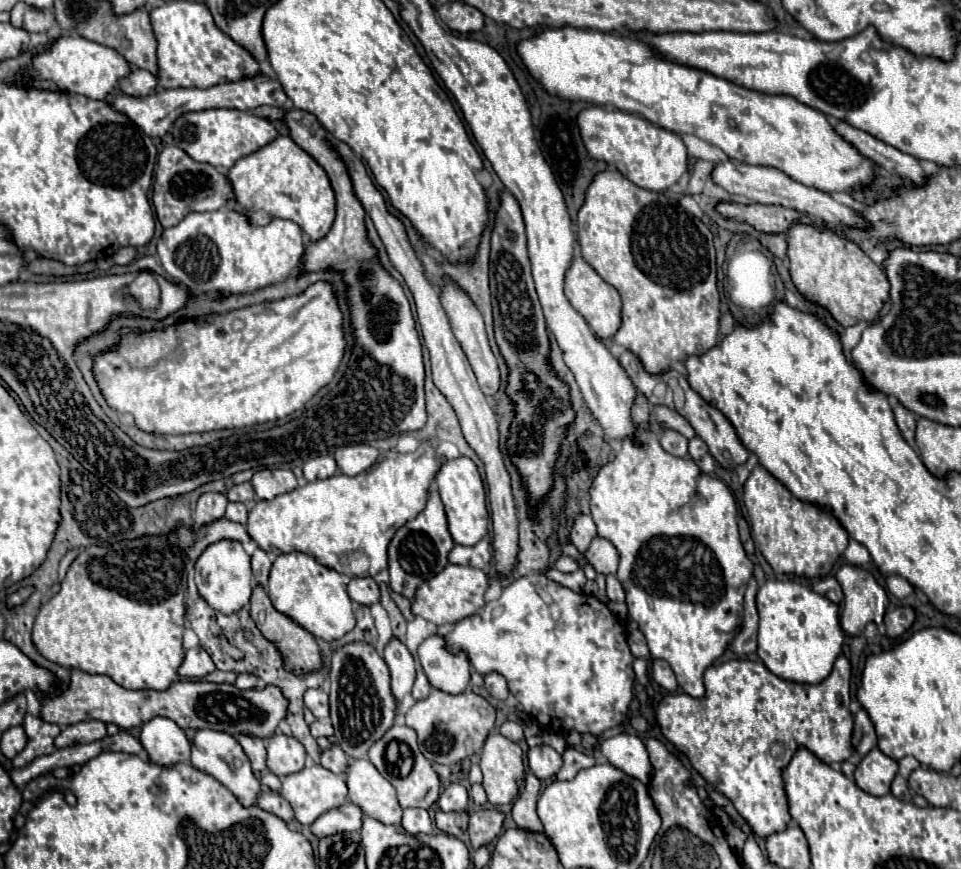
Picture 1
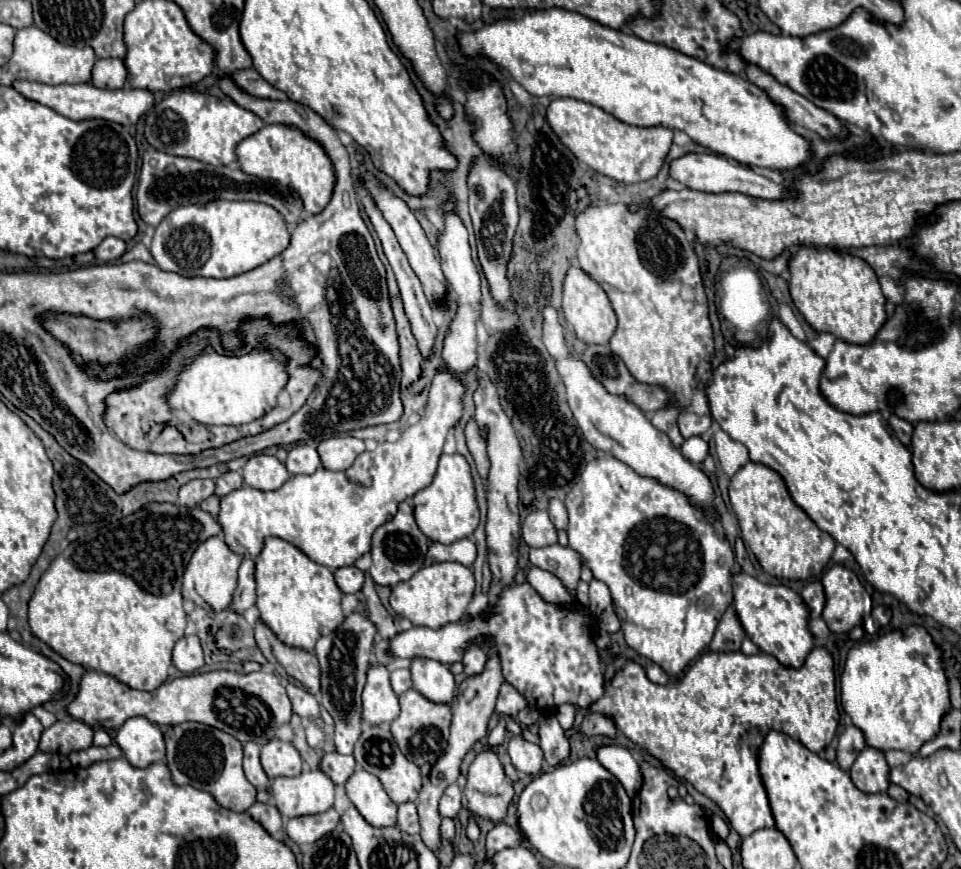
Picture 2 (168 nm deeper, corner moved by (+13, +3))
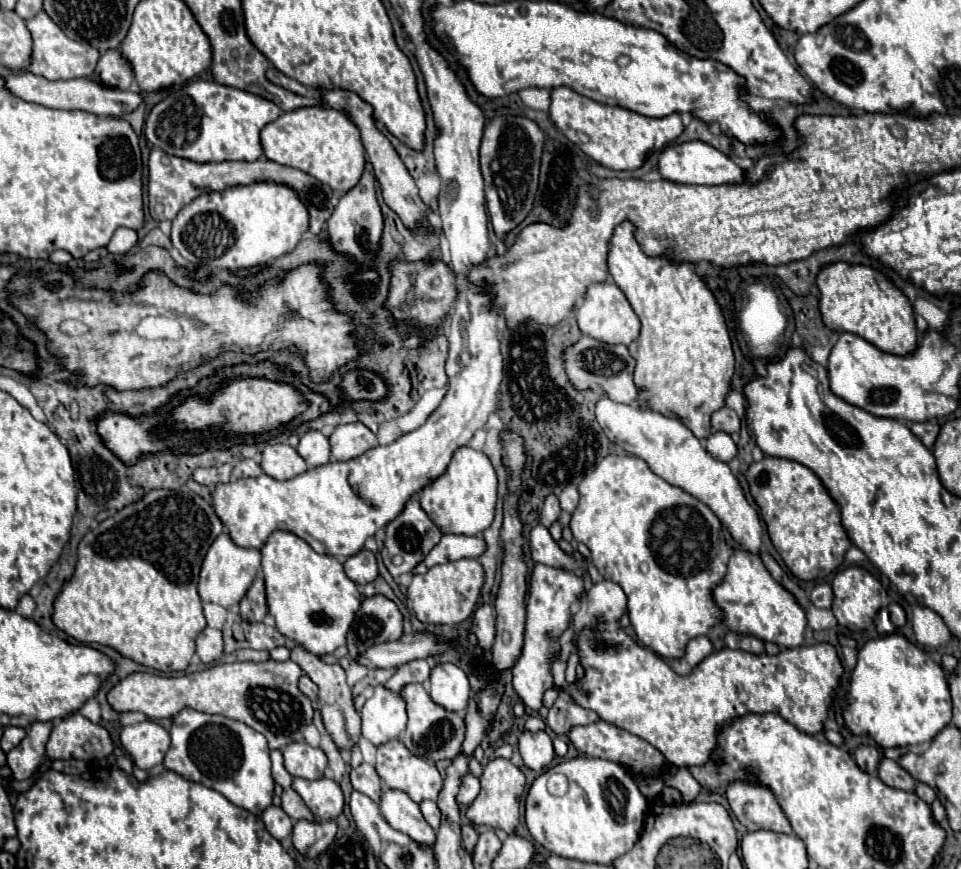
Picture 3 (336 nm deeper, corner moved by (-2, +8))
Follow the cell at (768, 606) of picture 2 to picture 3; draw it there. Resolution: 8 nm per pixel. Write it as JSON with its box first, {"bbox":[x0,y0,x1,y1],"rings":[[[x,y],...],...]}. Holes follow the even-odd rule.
{"bbox":[711,549,807,649],"rings":[[[733,549],[727,563],[727,573],[711,595],[717,607],[723,611],[723,623],[729,631],[739,635],[753,635],[761,641],[769,641],[785,649],[801,647],[805,643],[803,635],[807,629],[807,615],[803,607],[771,577],[759,555]]]}

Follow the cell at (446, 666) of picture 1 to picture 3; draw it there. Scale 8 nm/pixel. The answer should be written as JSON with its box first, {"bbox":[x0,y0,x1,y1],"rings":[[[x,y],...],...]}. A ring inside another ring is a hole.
{"bbox":[431,663,471,711],"rings":[[[439,663],[431,669],[431,699],[447,711],[463,711],[471,697],[467,675],[453,663]]]}

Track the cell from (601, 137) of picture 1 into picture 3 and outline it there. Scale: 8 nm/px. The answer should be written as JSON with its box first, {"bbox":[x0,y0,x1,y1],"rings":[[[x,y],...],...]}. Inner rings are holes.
{"bbox":[549,87,683,171],"rings":[[[569,87],[551,89],[549,117],[571,143],[581,147],[585,155],[617,171],[639,169],[649,151],[663,149],[667,143],[675,141],[683,133],[683,123],[681,123],[679,113],[653,119],[653,117],[645,117],[623,107],[609,107],[609,105],[597,103],[589,97],[583,97],[571,91]],[[581,133],[585,133],[587,137],[581,137]]]}

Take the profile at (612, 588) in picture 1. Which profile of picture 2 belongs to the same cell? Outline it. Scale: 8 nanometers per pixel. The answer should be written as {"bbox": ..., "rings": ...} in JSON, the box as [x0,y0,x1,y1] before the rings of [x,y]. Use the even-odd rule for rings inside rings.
{"bbox":[590,580,612,616],"rings":[[[592,580],[590,582],[590,610],[592,610],[592,614],[600,616],[610,604],[612,604],[612,596],[610,596],[608,586],[600,580]]]}

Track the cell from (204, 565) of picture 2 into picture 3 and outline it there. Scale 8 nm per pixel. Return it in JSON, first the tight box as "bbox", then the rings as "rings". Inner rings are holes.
{"bbox":[199,533,261,609],"rings":[[[221,533],[213,541],[213,545],[209,547],[209,551],[203,559],[203,565],[201,565],[201,577],[199,577],[201,601],[219,603],[227,609],[233,609],[245,597],[245,593],[251,587],[259,567],[261,567],[261,551],[259,549],[243,549],[243,547],[235,545],[227,537],[227,533]]]}

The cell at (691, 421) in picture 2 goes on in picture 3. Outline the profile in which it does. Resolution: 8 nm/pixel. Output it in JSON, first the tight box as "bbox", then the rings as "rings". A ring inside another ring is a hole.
{"bbox":[711,407,741,435],"rings":[[[723,407],[717,413],[713,413],[711,425],[713,425],[713,431],[725,431],[725,433],[733,435],[733,433],[739,433],[739,429],[741,429],[741,417],[733,409]]]}

